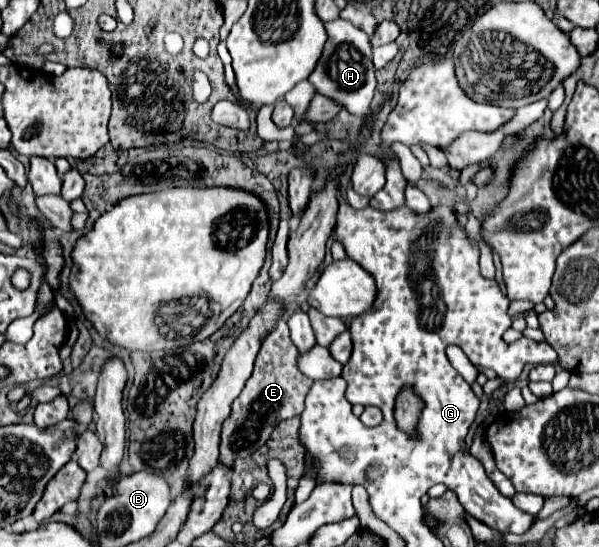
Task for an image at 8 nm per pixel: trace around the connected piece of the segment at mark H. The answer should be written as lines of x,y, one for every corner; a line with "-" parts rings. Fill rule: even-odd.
343,19
325,23
325,31
327,31
327,43
323,47
323,55
319,57
315,71
309,75
309,81
317,93
335,99
335,103
339,103
351,115
367,117
371,111
369,103
373,99
375,89
375,67
371,63
369,35
365,35
355,25

